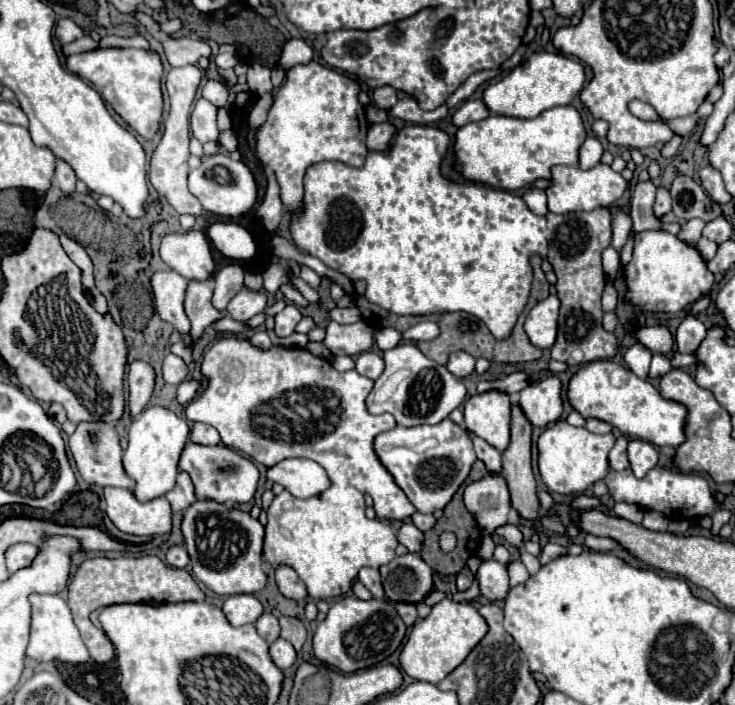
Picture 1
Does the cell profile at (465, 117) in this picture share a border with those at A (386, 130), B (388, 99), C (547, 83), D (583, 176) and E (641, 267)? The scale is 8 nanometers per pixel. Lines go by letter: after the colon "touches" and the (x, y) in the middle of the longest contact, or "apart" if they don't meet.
A: apart
B: apart
C: touches (486, 105)
D: apart
E: apart

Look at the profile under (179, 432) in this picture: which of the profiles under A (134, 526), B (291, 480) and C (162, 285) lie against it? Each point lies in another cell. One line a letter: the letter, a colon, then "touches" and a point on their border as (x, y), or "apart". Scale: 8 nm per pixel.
A: touches (146, 500)
B: apart
C: apart

